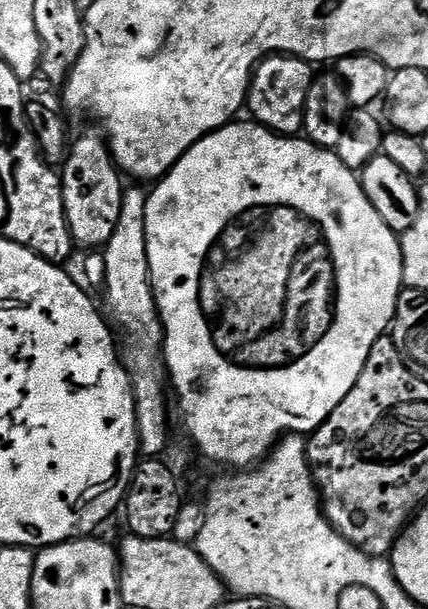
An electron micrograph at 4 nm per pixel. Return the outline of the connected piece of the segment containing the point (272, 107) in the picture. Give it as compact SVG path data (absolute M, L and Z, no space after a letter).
M268 56L255 68L247 91L246 109L261 126L267 126L280 136L295 136L303 130L303 109L313 81L312 63L290 56Z

